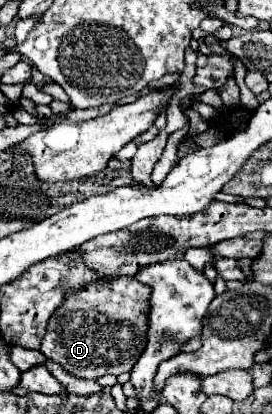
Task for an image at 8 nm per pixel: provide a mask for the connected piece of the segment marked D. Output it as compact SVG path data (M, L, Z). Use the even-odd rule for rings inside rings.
M115 277L67 295L65 303L51 315L39 351L77 379L97 381L103 375L117 377L131 371L147 343L147 293L147 285L139 285L139 281Z

